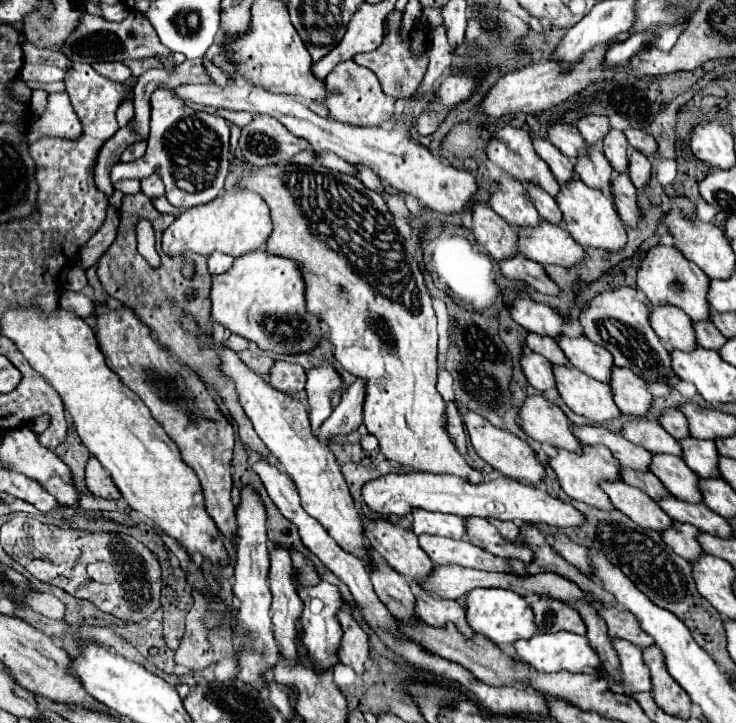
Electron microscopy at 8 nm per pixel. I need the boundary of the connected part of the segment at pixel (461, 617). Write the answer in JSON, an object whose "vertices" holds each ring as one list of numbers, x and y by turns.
{"vertices":[[415,591,415,615,419,615,419,619,423,619,427,625,433,625,433,627,441,627,447,621,451,621,455,623,455,627,459,627,459,631,467,639,473,637,473,631,465,619,465,611,457,601,439,599,423,591]]}

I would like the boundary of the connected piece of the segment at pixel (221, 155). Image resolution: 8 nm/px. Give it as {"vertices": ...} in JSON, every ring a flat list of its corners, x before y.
{"vertices":[[159,87,151,97,151,135,147,153,133,163,117,163,111,169,111,181,117,183,121,179,145,179,155,173,165,183,165,197,169,199,169,203,177,209,189,209,213,201,225,187,225,177,229,173,229,123,219,115,209,115,205,111,187,107,181,99,175,99,171,91,173,89]]}

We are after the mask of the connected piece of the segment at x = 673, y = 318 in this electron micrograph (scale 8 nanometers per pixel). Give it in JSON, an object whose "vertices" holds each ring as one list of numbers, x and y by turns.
{"vertices":[[661,303,659,307,651,307,651,327,669,351,671,349,693,351,697,345,691,319,683,315,683,311,667,303]]}

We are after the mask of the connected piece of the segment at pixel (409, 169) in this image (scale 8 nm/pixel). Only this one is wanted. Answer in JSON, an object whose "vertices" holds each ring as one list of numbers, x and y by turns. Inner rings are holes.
{"vertices":[[439,25,431,33,429,41,429,69,419,85,416,93,403,105,403,111,397,113,397,119,393,127,379,129,379,127,353,127,347,123,339,123,335,119,323,119,315,115,301,99,291,95,275,95,259,85,253,85,244,79,239,79,232,85,220,87,213,83,207,85,181,85,175,87,175,93,183,101,199,103,199,105,211,105,215,109,233,109,233,111,249,111,249,113,267,113,275,119,279,119,293,135,303,137,309,141,309,145,319,151,333,151,341,159,349,163,363,163,371,171,375,171,379,177,383,177,391,187,403,193,411,193,421,199,421,203,433,211,439,213,461,213,465,205,469,205,475,199,477,183,473,175,467,171,459,171,451,165,445,165,439,157,433,157,429,149,415,143,410,136,410,128,416,114,421,113,427,99,433,90,440,84,443,73,451,69,453,63,453,49,447,41,447,29,445,25]]}

